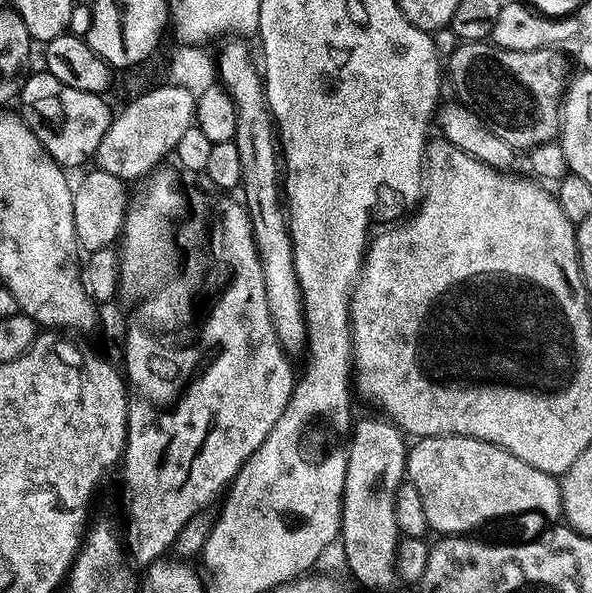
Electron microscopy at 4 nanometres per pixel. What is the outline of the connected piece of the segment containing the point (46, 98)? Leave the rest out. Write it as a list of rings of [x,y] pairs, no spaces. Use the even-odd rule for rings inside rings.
[[[45,72],[31,73],[28,78],[22,86],[22,106],[30,110],[28,118],[35,136],[63,168],[84,165],[101,151],[104,136],[110,130],[112,113],[107,99],[101,94],[80,92],[80,88],[68,88],[68,84],[60,84],[56,76]]]

